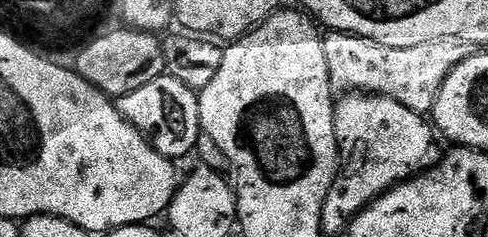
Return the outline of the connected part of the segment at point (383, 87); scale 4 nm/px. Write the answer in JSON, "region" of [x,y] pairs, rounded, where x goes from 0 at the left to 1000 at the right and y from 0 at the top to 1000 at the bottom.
{"region":[[[689,131],[676,135],[664,181],[662,232],[670,232],[670,300],[684,380],[797,409],[844,477],[865,485],[885,481],[887,439],[916,316],[949,241],[947,194],[936,181],[793,198],[750,156],[732,156],[725,139]]]}

